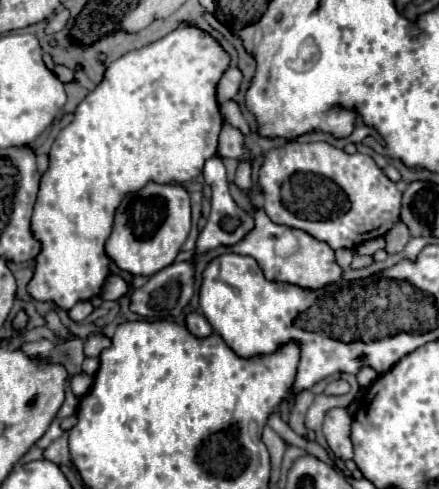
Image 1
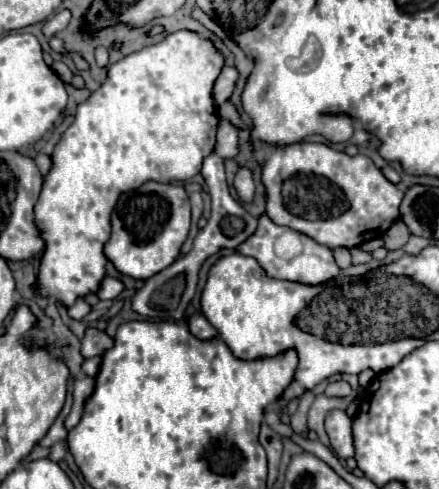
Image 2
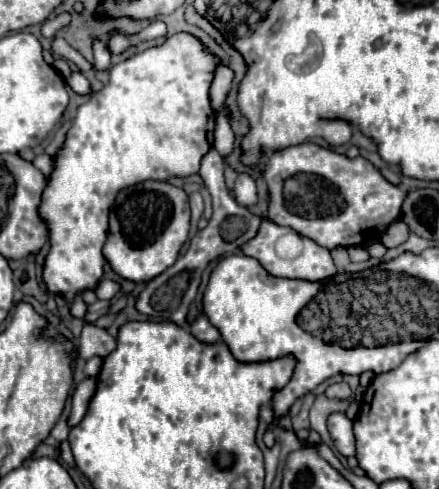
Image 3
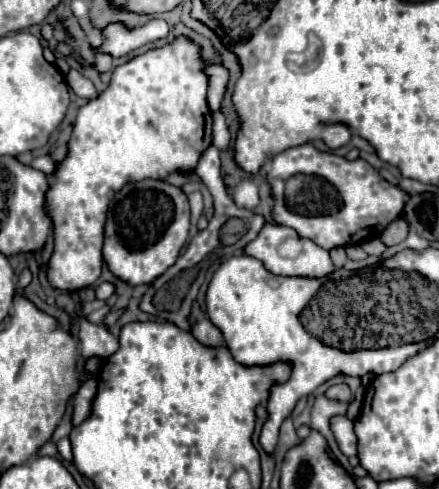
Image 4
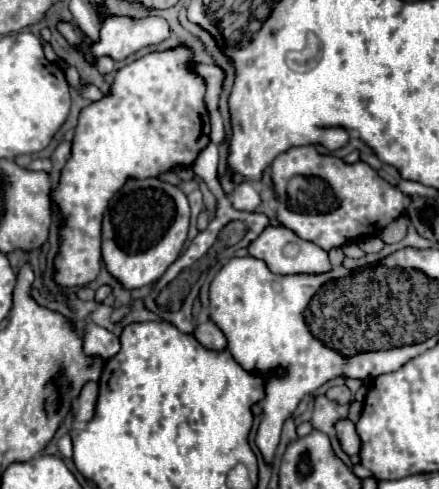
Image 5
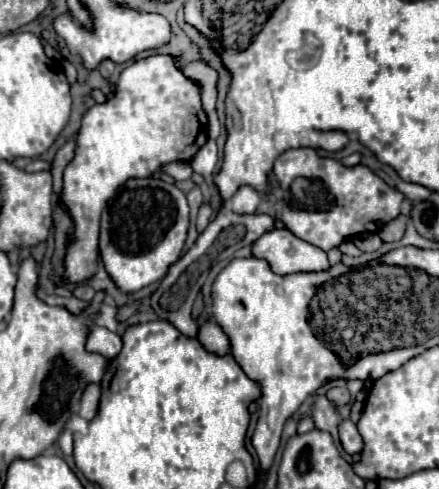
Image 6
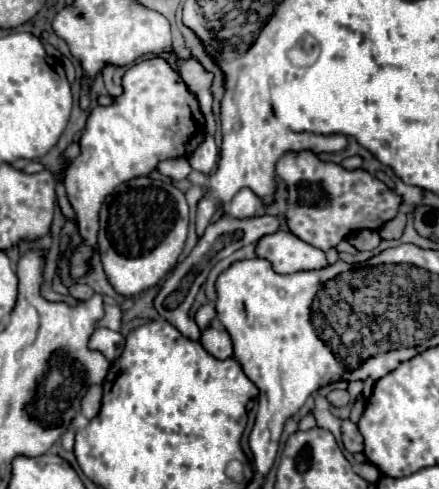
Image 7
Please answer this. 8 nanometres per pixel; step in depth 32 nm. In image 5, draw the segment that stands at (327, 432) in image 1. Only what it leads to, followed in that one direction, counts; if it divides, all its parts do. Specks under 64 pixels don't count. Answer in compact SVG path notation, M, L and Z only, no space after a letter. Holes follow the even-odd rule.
M340 418L340 420L336 420L334 428L336 428L336 436L338 436L338 442L340 442L342 450L348 456L358 454L358 450L360 450L360 438L356 434L354 422L350 422L348 418Z

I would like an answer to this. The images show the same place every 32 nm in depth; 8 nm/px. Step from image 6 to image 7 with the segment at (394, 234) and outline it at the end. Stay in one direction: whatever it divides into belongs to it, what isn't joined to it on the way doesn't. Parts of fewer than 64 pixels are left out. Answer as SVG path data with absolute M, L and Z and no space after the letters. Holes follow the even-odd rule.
M398 212L396 218L392 218L388 224L384 224L380 228L380 236L384 240L398 240L404 232L404 226L406 226L406 214L404 212Z

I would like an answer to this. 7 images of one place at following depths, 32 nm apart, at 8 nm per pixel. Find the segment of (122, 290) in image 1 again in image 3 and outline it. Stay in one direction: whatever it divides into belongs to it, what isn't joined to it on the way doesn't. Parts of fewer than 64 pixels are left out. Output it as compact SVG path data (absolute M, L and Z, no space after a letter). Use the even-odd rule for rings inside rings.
M109 279L100 281L95 290L96 294L100 294L98 297L102 296L102 298L112 298L118 291L120 291L120 285Z

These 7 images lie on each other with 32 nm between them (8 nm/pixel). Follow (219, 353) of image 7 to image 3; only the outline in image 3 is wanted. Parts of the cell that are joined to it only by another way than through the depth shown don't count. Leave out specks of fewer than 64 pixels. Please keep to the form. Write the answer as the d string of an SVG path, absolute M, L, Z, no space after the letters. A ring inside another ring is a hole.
M198 316L192 324L190 324L190 332L200 340L200 342L212 342L212 340L220 340L220 332L208 322L206 316Z

